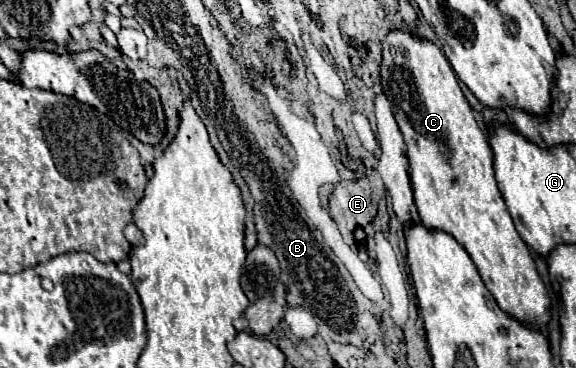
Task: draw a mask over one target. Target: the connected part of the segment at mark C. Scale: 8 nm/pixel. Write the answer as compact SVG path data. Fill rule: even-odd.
M407 30L389 32L383 44L381 84L409 148L409 174L421 224L427 230L451 234L467 250L483 284L505 314L537 330L547 326L549 294L497 188L493 150L443 52Z

